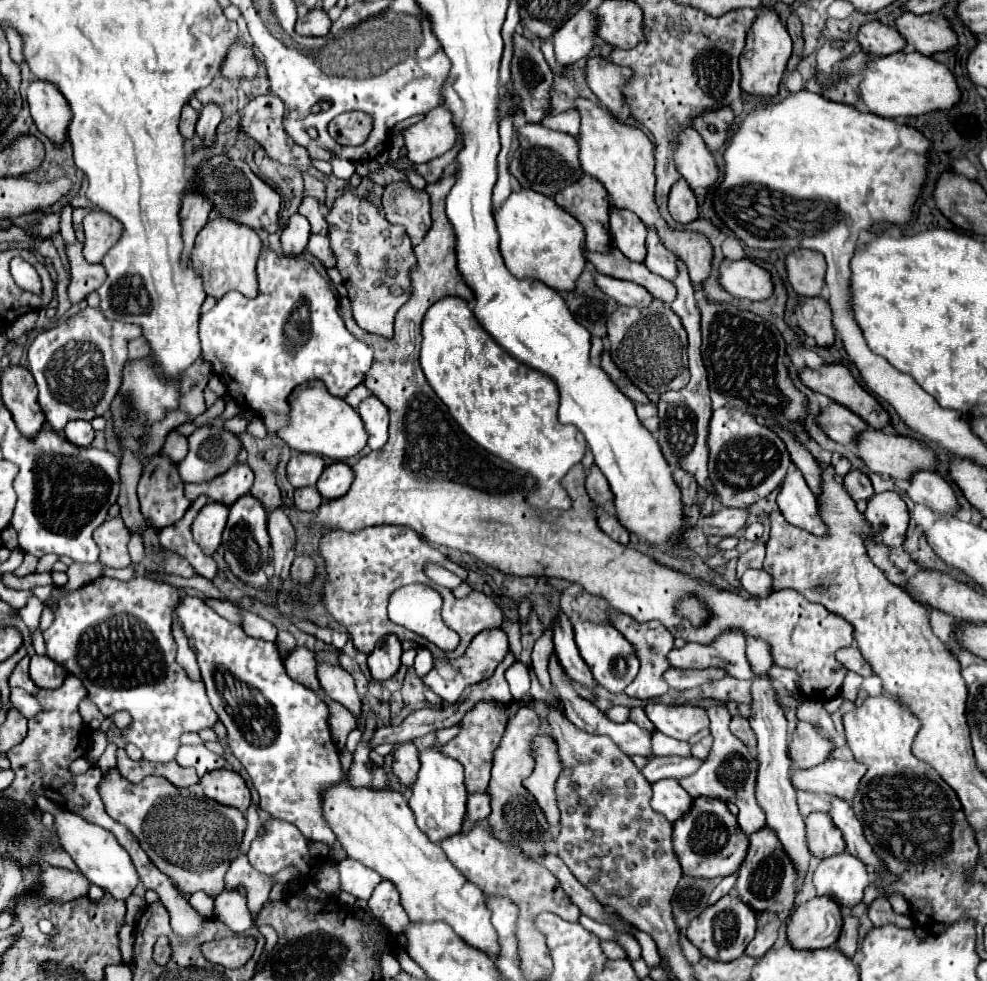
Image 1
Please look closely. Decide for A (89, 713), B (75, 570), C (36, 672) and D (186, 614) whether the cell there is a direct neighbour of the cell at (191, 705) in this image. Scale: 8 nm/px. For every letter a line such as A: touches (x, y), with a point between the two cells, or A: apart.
A: touches (96, 706)
B: touches (89, 581)
C: touches (58, 663)
D: touches (209, 701)

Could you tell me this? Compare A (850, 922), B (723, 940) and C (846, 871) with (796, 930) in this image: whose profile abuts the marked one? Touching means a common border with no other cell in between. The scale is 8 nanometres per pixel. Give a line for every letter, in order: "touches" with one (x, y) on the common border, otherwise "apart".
A: touches (840, 930)
B: apart
C: touches (831, 898)

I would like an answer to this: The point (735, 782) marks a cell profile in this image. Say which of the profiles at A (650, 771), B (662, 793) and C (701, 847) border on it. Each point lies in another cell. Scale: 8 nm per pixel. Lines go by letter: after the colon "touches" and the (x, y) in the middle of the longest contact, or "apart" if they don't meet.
A: touches (693, 773)
B: touches (686, 790)
C: touches (710, 797)

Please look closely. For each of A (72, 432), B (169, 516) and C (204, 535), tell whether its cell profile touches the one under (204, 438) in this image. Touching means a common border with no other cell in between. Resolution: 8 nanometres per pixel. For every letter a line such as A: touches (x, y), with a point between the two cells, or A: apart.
A: apart
B: touches (179, 473)
C: apart

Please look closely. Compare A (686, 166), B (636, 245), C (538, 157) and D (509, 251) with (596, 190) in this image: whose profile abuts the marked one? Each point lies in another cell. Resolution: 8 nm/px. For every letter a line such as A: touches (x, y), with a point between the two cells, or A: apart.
A: apart
B: touches (608, 226)
C: touches (569, 185)
D: touches (575, 218)

